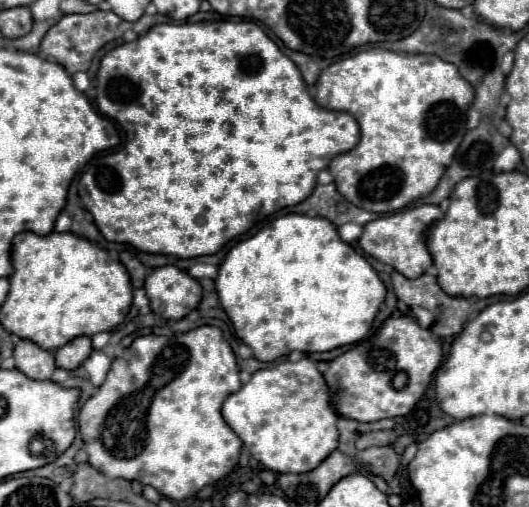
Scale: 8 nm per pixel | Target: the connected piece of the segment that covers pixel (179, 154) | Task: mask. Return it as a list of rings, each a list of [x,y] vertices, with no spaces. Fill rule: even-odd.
[[[201,21],[201,23],[179,23],[179,25],[169,25],[169,23],[155,25],[139,39],[131,43],[123,43],[111,49],[109,53],[105,53],[99,65],[95,89],[97,89],[99,111],[115,119],[123,127],[127,141],[121,151],[111,153],[109,157],[107,153],[97,155],[89,161],[79,181],[79,197],[83,205],[91,211],[95,225],[99,227],[99,231],[107,241],[129,243],[139,251],[147,251],[147,253],[175,255],[181,259],[193,259],[193,257],[217,253],[227,241],[242,235],[255,225],[255,221],[259,219],[259,211],[263,209],[263,195],[271,195],[271,213],[275,213],[281,207],[289,207],[305,201],[313,193],[317,183],[317,173],[321,171],[321,169],[313,169],[311,163],[321,163],[317,167],[325,167],[323,163],[327,163],[339,153],[351,151],[359,141],[359,125],[355,117],[343,111],[327,111],[319,107],[307,93],[305,81],[297,65],[287,55],[283,55],[281,49],[253,21]]]

